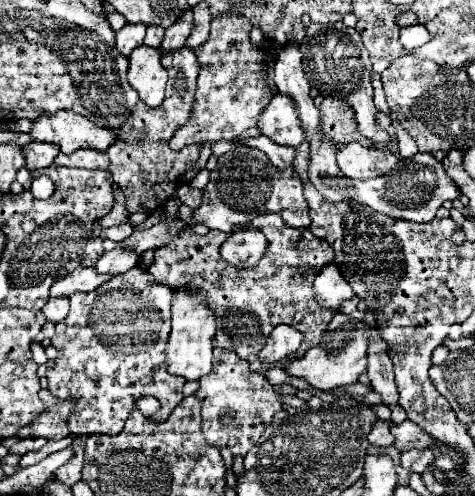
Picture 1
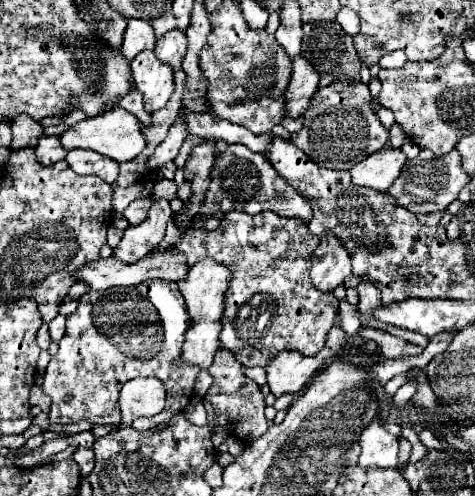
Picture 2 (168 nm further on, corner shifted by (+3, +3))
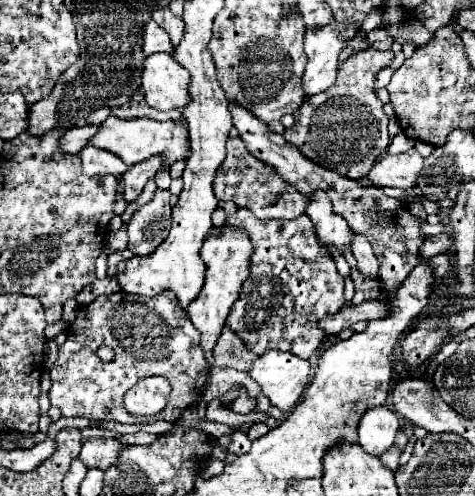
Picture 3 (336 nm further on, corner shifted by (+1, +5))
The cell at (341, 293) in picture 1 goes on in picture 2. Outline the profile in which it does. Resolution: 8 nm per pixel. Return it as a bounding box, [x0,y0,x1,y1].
[312,233,352,291]

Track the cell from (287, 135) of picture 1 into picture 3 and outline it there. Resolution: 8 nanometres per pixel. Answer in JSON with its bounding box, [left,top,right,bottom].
[302,21,358,95]

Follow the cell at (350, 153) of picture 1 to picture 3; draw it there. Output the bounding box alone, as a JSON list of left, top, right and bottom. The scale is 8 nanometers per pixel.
[368,149,422,189]

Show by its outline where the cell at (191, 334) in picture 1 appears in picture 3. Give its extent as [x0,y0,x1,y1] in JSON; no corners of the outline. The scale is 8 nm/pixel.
[186,227,252,351]

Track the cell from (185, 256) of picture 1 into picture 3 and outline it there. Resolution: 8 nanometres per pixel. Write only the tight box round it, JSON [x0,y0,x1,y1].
[226,207,344,359]

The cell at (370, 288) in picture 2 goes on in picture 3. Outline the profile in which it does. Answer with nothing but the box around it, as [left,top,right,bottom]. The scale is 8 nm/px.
[352,235,378,279]

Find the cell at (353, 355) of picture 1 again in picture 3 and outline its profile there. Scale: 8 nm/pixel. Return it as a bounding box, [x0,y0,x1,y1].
[250,351,310,411]

